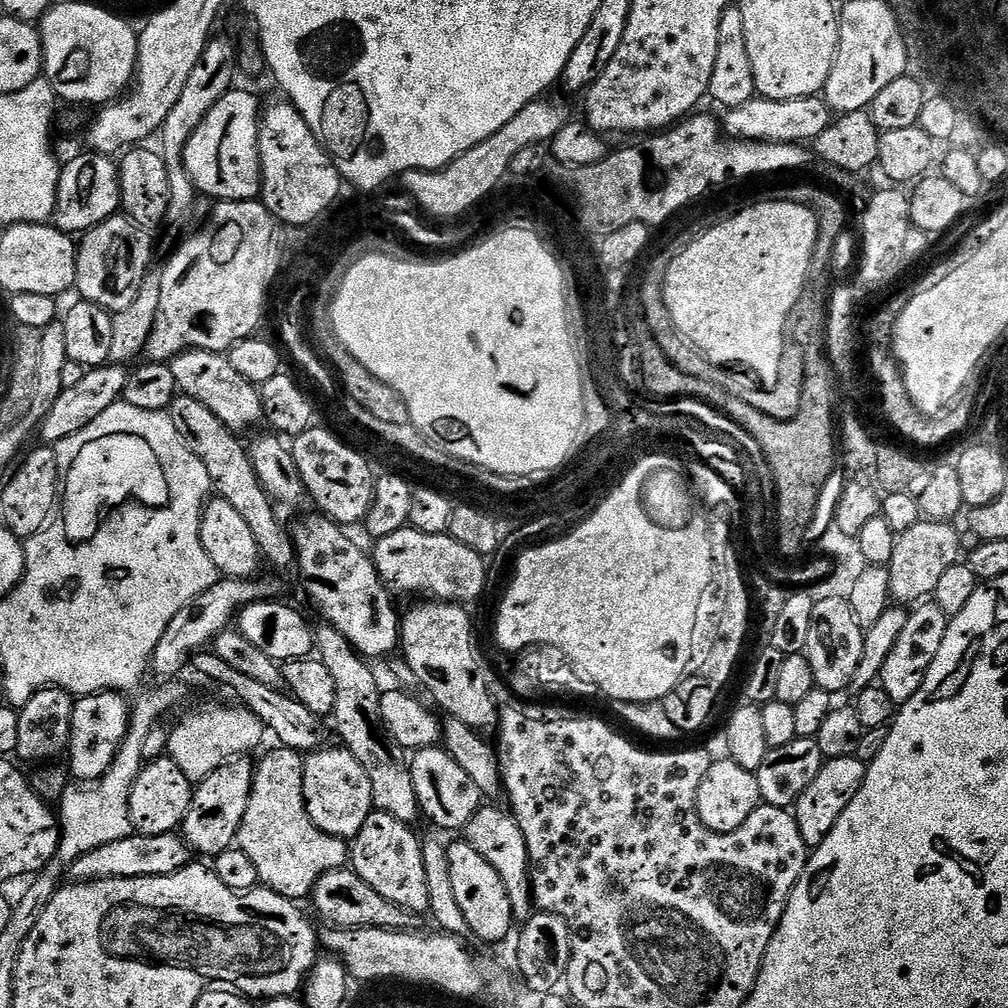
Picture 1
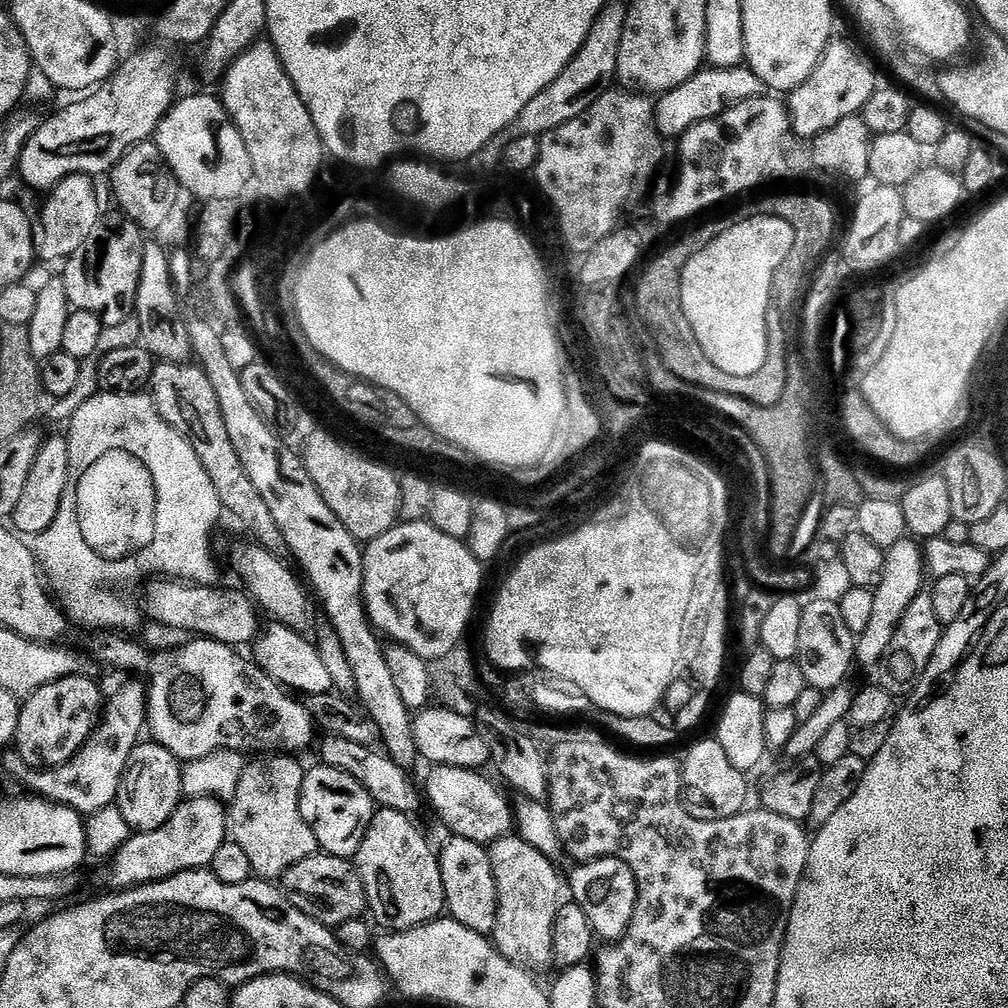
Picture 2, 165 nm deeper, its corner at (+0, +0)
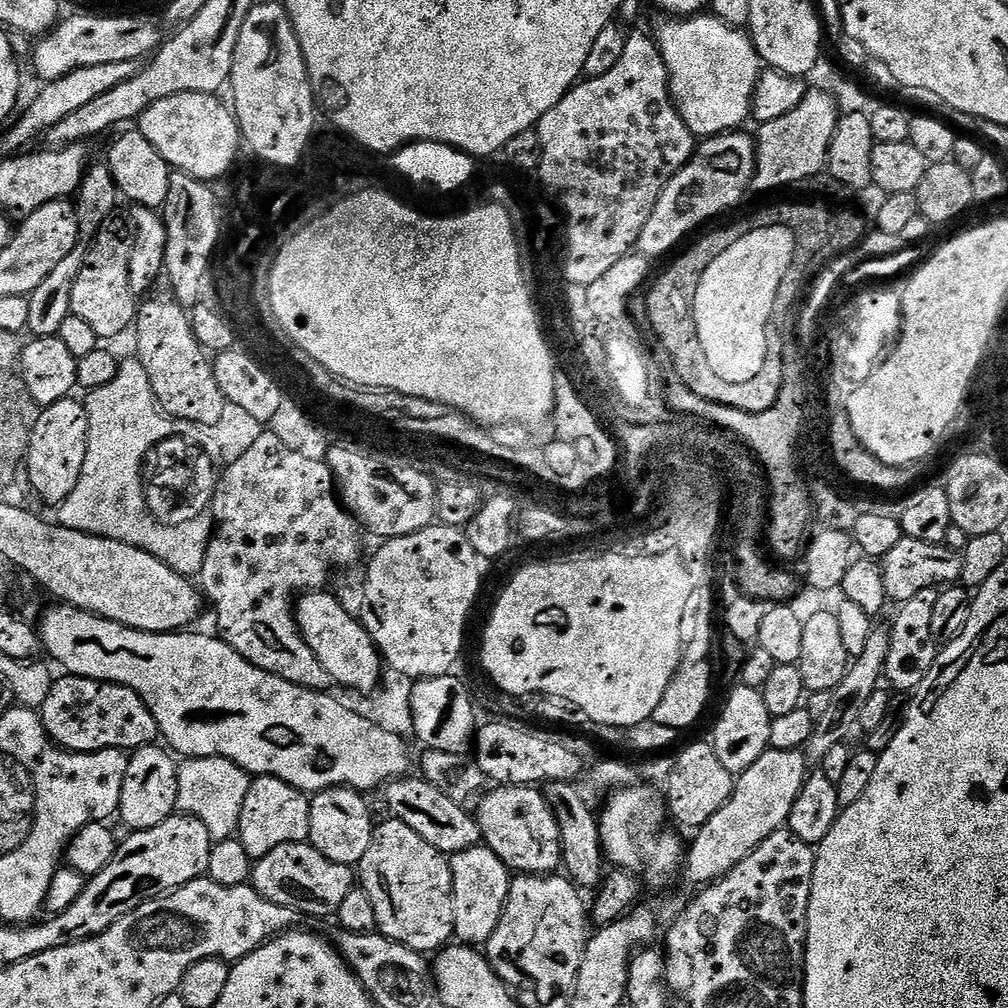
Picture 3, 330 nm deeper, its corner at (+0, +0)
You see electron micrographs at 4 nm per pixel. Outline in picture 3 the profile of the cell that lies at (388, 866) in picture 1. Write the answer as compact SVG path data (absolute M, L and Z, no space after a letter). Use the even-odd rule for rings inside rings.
M387 819L372 829L370 846L358 865L359 887L370 894L380 935L421 954L439 953L456 935L449 857L434 850L406 822Z

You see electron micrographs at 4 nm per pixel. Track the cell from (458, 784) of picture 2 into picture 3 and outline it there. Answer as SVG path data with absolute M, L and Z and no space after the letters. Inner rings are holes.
M496 786L485 791L475 805L474 815L483 843L516 874L543 876L561 867L560 831L548 797L536 786Z

